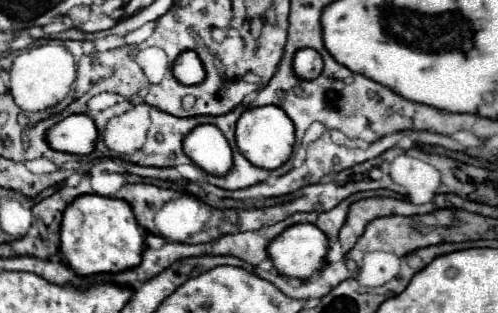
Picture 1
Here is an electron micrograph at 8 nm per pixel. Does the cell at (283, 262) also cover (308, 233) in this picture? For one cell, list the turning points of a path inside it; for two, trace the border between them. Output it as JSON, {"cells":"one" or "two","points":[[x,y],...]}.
{"cells":"one","points":[[298,246]]}

